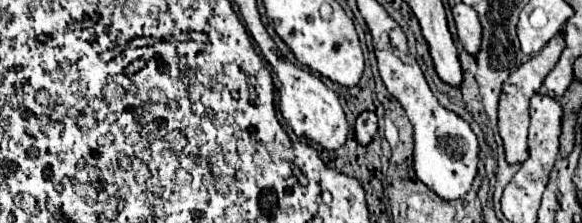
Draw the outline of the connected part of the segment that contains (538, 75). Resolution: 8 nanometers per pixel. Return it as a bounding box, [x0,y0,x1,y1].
[499,33,563,165]

